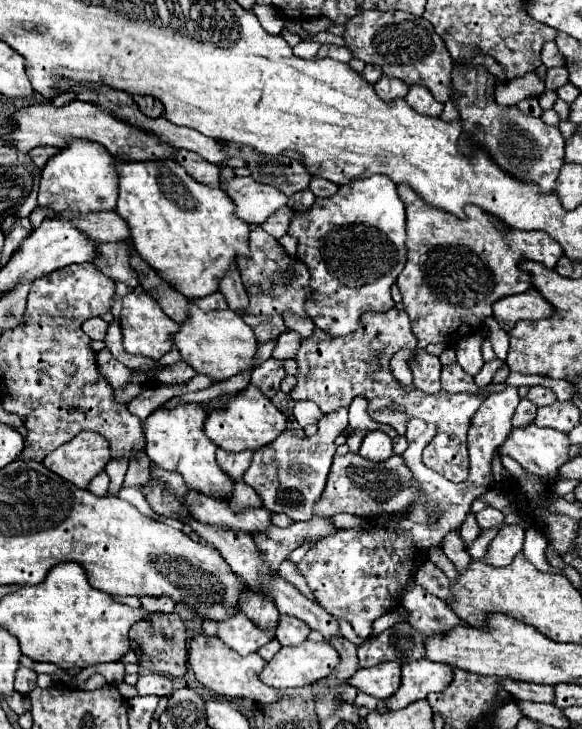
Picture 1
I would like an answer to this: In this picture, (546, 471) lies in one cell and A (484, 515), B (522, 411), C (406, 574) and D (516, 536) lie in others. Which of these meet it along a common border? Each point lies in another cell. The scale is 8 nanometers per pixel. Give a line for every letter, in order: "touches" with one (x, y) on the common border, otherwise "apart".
A: apart
B: touches (523, 426)
C: touches (503, 441)
D: apart

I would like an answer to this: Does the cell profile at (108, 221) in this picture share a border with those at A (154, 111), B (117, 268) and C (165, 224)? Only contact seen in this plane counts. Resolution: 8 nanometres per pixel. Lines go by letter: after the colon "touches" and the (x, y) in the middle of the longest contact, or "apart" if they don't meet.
A: apart
B: touches (110, 242)
C: touches (124, 220)

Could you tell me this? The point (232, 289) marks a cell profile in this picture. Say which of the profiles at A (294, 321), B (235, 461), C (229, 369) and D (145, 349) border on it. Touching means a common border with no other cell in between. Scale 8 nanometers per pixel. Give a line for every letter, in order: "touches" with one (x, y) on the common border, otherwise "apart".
A: apart
B: apart
C: touches (234, 311)
D: apart

